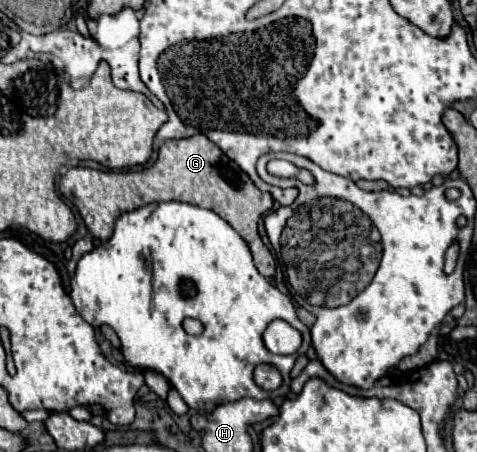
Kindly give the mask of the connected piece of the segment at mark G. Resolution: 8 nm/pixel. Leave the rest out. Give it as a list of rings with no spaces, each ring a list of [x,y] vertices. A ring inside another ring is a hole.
[[[195,134],[183,140],[167,140],[159,148],[159,158],[151,168],[139,172],[101,172],[91,168],[71,168],[59,182],[59,192],[67,198],[81,214],[87,230],[97,240],[109,240],[113,234],[113,224],[123,212],[137,210],[151,202],[189,202],[201,208],[209,208],[229,222],[239,236],[247,242],[257,270],[271,278],[275,274],[275,260],[271,252],[263,246],[257,232],[259,218],[273,208],[273,198],[261,192],[251,178],[203,134]]]

